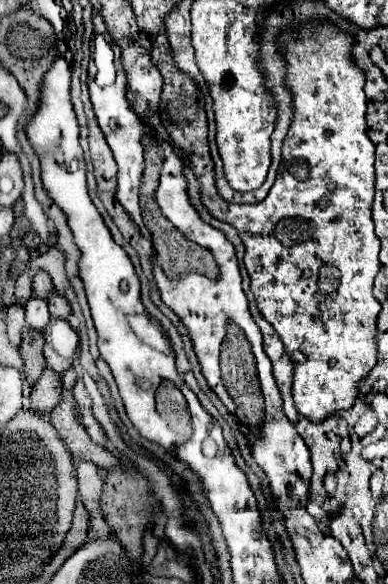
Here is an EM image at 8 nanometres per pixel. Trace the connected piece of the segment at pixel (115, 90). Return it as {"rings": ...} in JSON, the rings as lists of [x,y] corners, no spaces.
{"rings":[[[118,68],[118,78],[114,80],[114,84],[102,88],[94,82],[94,78],[90,78],[88,84],[90,84],[90,98],[94,104],[98,124],[102,128],[106,142],[114,152],[114,160],[120,168],[118,170],[118,192],[116,192],[116,196],[118,196],[120,204],[124,206],[124,210],[132,216],[132,220],[142,224],[142,214],[140,214],[140,206],[138,206],[138,186],[140,186],[142,162],[144,162],[144,156],[142,156],[142,120],[140,120],[140,116],[136,116],[130,100],[126,98],[126,90],[128,90],[126,82],[128,80],[126,80],[124,68]]]}

